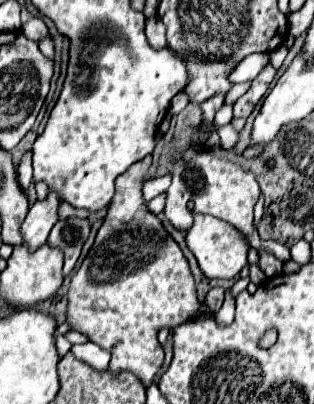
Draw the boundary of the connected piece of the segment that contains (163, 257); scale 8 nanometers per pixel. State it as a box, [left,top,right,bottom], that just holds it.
[68,157,200,387]

